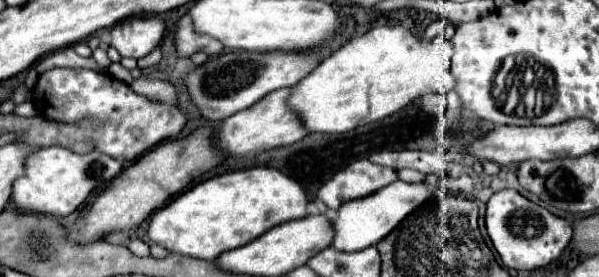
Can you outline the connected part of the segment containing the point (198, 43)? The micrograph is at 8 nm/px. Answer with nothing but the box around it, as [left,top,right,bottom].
[175,16,223,58]

